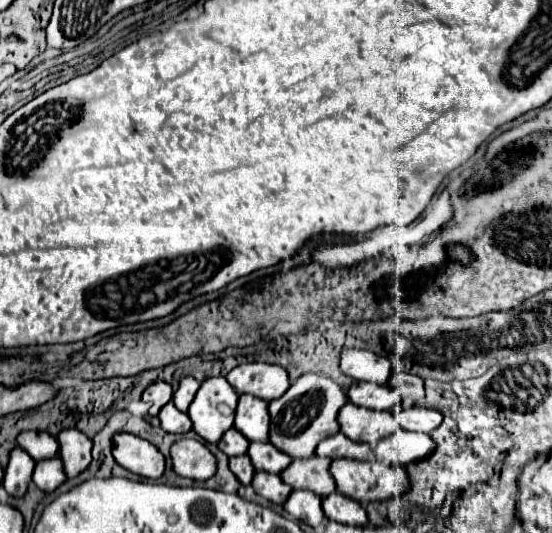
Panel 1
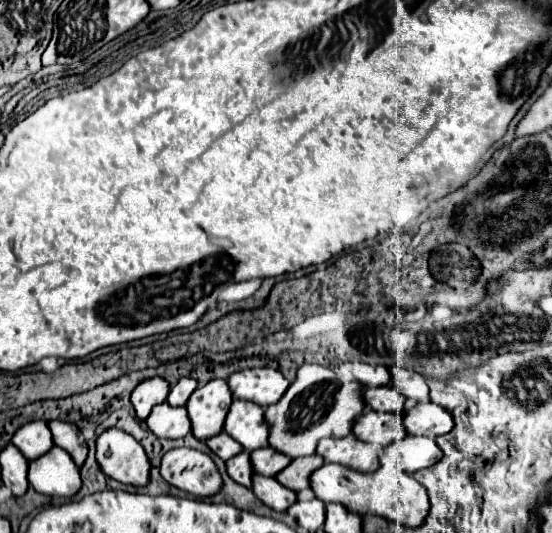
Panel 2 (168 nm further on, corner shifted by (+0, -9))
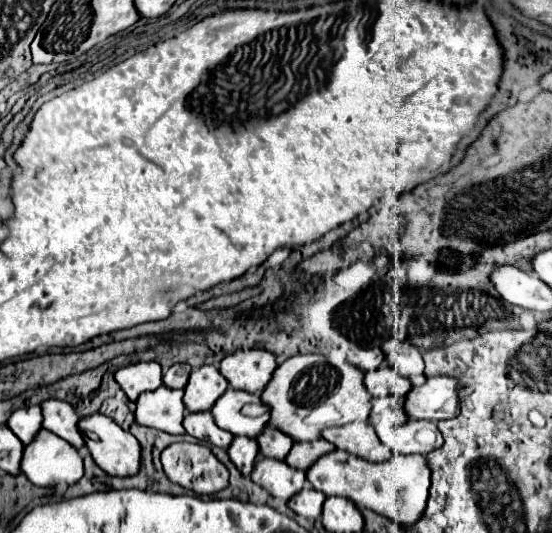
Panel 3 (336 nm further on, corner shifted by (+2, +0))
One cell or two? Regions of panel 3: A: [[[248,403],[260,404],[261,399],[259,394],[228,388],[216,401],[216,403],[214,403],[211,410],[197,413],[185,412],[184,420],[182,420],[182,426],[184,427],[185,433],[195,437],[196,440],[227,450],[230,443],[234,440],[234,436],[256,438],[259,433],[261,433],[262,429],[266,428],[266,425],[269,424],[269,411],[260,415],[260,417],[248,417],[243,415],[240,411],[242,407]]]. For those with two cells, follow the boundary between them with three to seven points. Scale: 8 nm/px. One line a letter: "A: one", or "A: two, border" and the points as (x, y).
A: two, border (211, 410), (213, 420), (233, 436)

